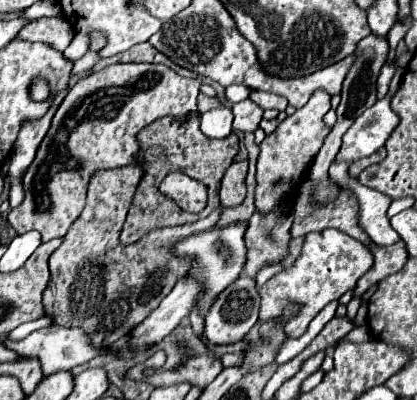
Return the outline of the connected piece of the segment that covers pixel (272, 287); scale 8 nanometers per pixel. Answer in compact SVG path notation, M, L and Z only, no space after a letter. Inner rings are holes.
M326 228L320 232L310 232L304 238L304 246L296 262L272 276L264 286L260 286L260 318L258 324L268 320L280 320L284 334L288 338L300 338L310 320L332 300L340 300L342 294L352 290L360 276L372 268L372 253L361 242L344 234L336 228ZM286 304L298 304L300 310L294 316L288 316Z

